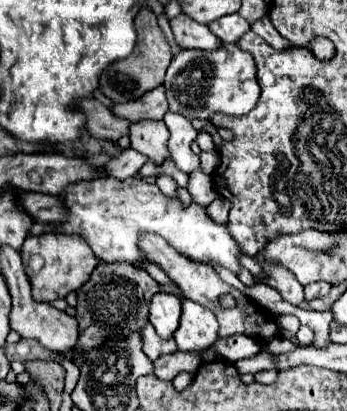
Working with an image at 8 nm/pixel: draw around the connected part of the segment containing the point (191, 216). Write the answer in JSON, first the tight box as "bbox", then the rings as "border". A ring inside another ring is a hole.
{"bbox":[43,177,243,275],"border":[[[109,177],[71,183],[65,187],[63,205],[67,209],[67,219],[59,227],[47,225],[43,233],[77,233],[105,263],[149,263],[147,255],[137,245],[141,235],[155,233],[163,237],[177,253],[191,261],[209,265],[217,263],[235,275],[243,269],[243,265],[239,263],[239,255],[243,251],[231,237],[227,223],[217,223],[199,203],[183,207],[181,199],[163,195],[155,183],[145,183],[139,177],[129,177],[123,181]]]}

